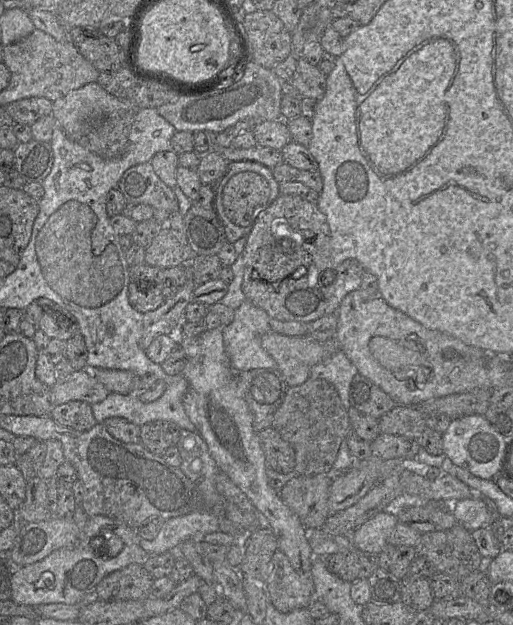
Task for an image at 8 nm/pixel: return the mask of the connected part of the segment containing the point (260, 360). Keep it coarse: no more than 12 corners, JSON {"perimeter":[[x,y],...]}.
{"perimeter":[[246,299],[222,328],[235,372],[277,368],[261,345],[271,331]]}

